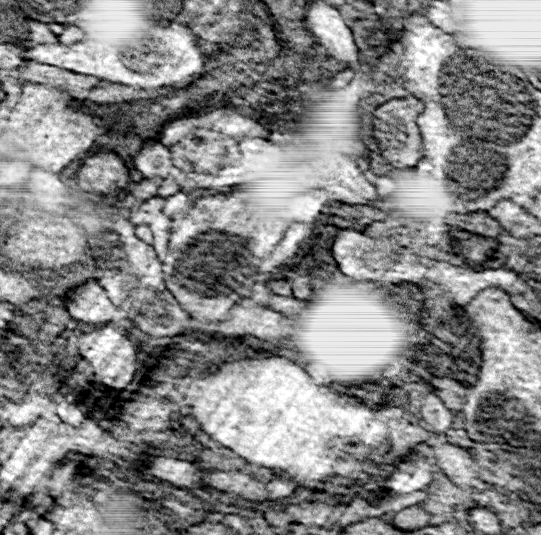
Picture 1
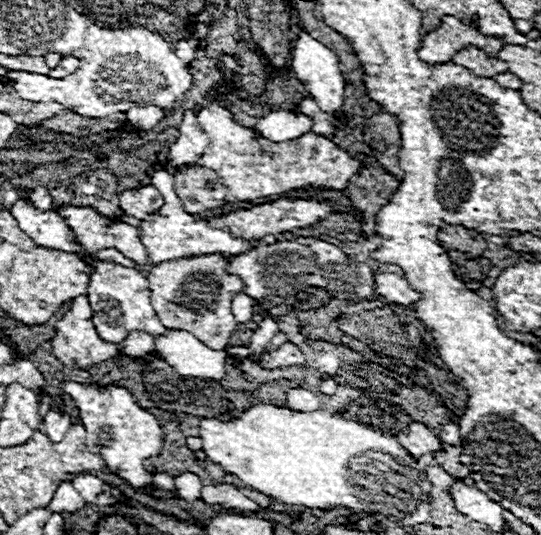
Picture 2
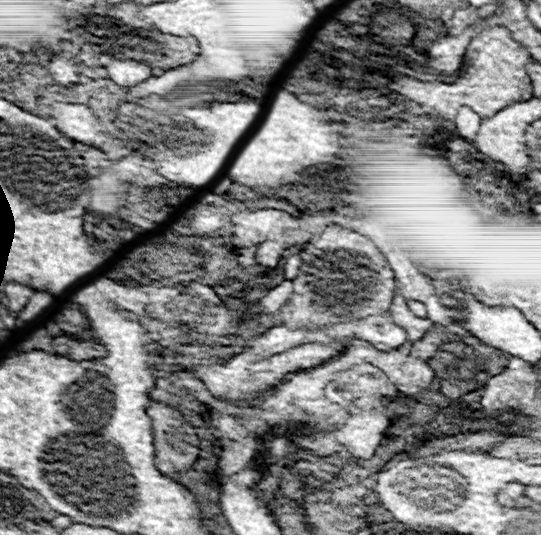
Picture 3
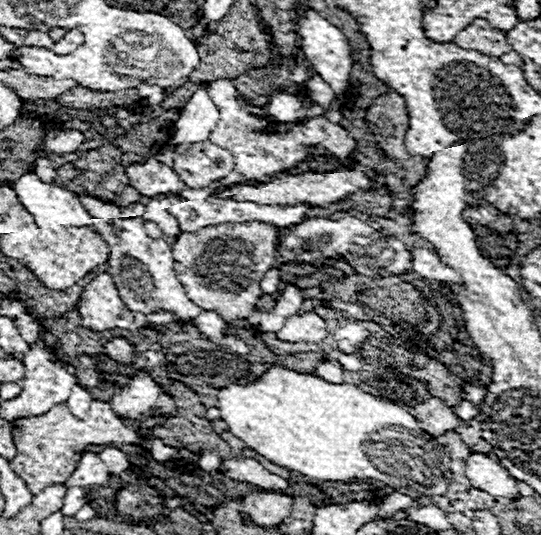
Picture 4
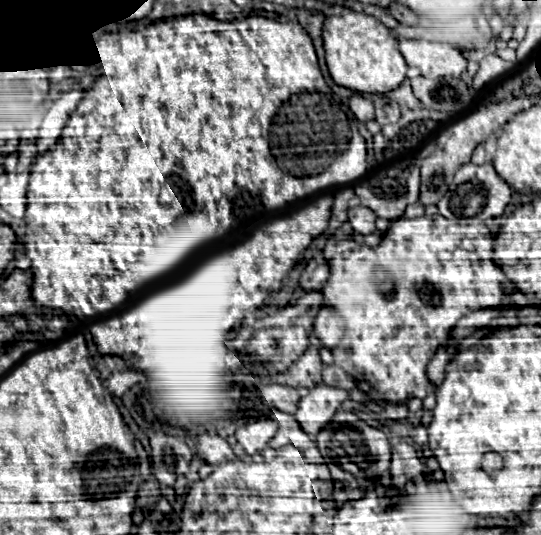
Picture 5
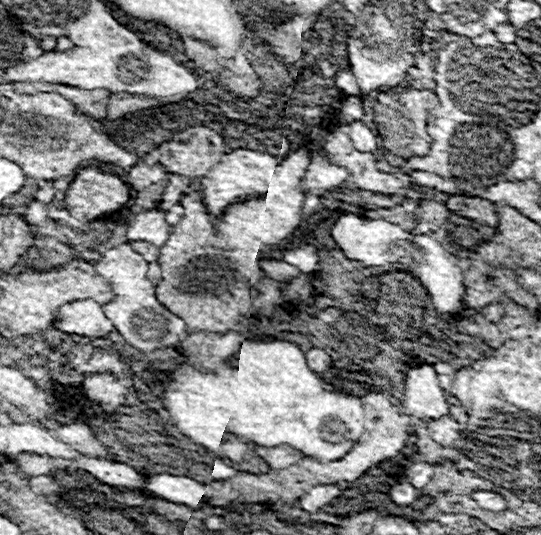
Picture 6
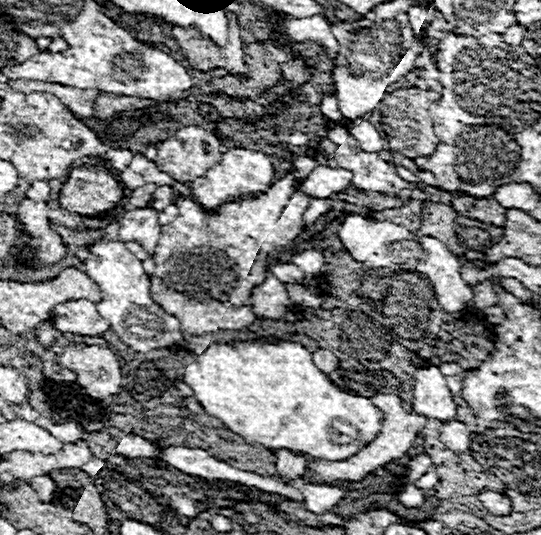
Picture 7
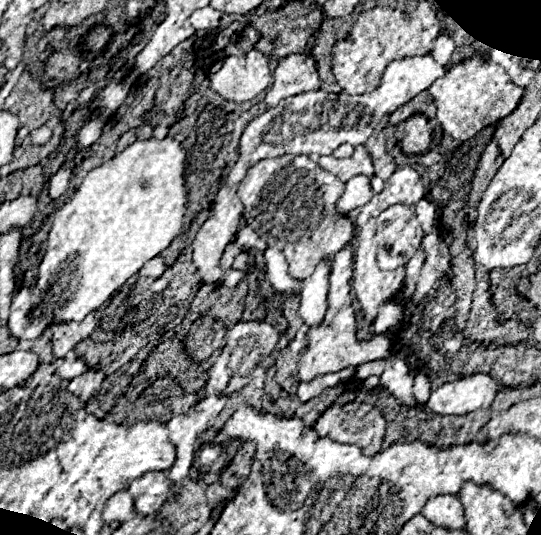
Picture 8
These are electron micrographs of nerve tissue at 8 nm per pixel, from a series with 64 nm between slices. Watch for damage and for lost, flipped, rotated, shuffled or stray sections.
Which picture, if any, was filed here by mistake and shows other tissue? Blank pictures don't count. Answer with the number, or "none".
5

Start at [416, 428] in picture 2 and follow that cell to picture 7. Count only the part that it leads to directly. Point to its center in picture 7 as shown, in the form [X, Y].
[398, 433]

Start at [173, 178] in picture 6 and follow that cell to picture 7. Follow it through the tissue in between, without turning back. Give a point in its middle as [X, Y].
[164, 196]

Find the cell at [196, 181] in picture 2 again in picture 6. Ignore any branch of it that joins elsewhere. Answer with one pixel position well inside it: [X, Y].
[193, 153]

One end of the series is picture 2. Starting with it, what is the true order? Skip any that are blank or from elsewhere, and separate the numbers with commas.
2, 4, 3, 8, 1, 7, 6

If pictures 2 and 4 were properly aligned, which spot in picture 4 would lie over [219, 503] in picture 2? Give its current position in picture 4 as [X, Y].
[242, 475]

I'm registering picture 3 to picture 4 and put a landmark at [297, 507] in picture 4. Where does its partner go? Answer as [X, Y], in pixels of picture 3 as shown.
[263, 72]

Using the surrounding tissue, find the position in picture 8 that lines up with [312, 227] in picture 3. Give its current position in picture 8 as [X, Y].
[230, 205]

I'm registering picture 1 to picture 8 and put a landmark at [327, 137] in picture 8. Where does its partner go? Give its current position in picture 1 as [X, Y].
[137, 254]

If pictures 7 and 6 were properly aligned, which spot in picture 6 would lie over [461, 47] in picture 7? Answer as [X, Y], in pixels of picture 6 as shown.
[455, 46]

